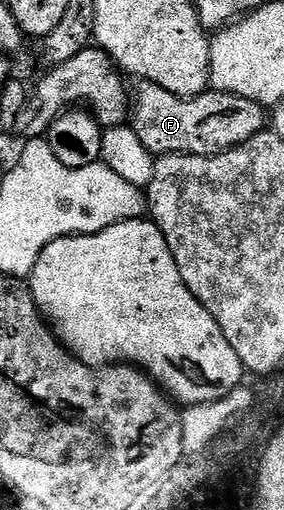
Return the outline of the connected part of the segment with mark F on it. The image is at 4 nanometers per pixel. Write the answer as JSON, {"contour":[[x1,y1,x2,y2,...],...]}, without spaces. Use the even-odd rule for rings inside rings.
{"contour":[[137,81,134,84,131,87,131,130,142,147,155,157,218,155,266,130,266,108,247,97,210,89,192,99,184,99,154,83]]}

